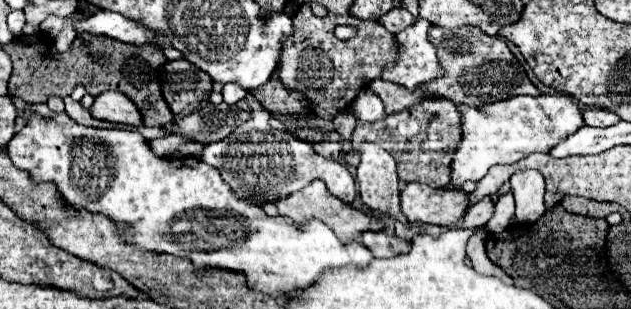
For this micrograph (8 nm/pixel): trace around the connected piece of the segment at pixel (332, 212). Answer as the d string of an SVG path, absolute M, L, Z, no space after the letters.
M313 181L305 189L289 195L285 199L279 199L275 205L277 205L277 209L279 209L281 215L285 215L285 217L289 217L289 219L293 219L295 223L301 223L301 225L305 221L309 221L309 219L323 221L325 225L329 225L335 231L335 235L339 237L341 243L351 243L355 239L359 239L361 233L365 233L365 231L383 231L385 229L385 223L381 219L369 217L363 211L359 211L359 209L355 209L351 205L345 205L343 201L339 201L337 197L333 197L329 193L329 189L325 187L325 183L321 183L321 181Z

